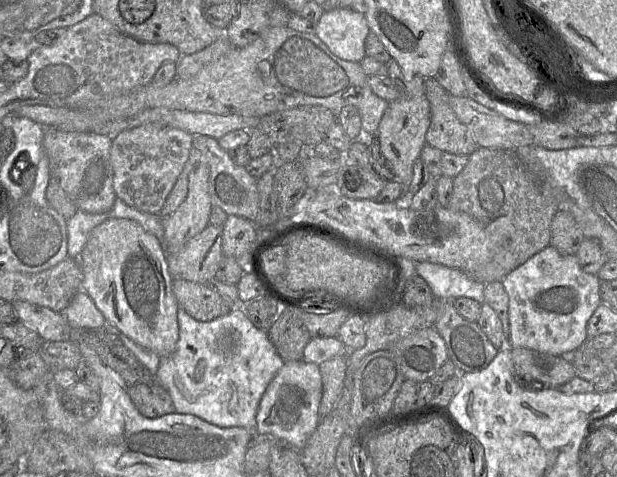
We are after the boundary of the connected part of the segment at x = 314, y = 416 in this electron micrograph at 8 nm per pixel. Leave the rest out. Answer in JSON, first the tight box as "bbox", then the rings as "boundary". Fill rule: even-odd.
{"bbox":[256,361,322,451],"boundary":[[[299,361],[285,362],[267,386],[256,413],[256,433],[270,436],[301,451],[320,422],[322,378],[319,365]]]}

